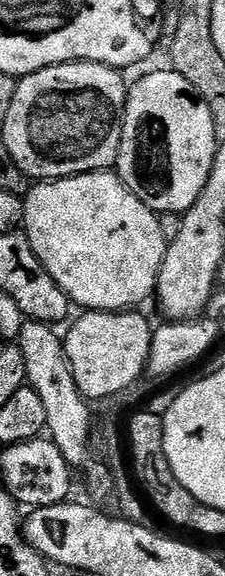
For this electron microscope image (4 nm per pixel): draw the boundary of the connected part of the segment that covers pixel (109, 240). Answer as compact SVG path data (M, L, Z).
M114 170L90 171L88 175L70 175L67 179L39 181L27 192L25 221L21 231L26 235L37 261L61 285L76 308L87 311L126 311L138 308L154 296L159 270L167 252L167 239L161 233L159 215L149 210L123 184Z

